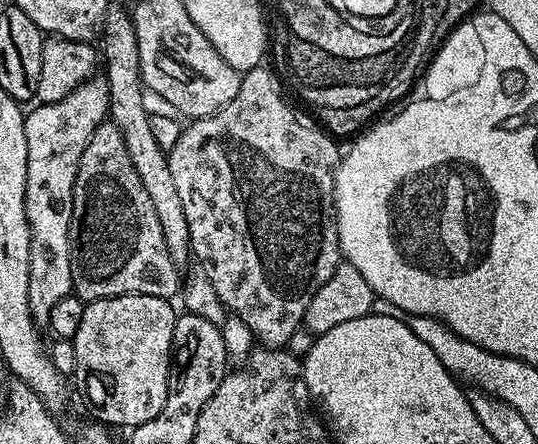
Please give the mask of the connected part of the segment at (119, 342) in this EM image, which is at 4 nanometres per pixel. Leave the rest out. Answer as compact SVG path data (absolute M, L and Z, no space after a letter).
M130 293L129 295L117 295L116 297L106 297L105 299L97 299L96 301L88 301L83 306L83 314L81 315L81 327L77 327L77 335L73 338L76 349L76 369L74 371L74 380L79 380L79 385L83 388L83 393L87 396L89 404L95 408L95 413L100 422L104 426L111 425L127 425L126 427L134 427L145 423L149 419L153 419L161 411L161 407L165 407L165 399L167 398L167 387L169 378L173 372L173 350L171 340L173 339L173 327L177 316L177 309L171 306L172 302L165 297L157 295L141 295L140 293Z

